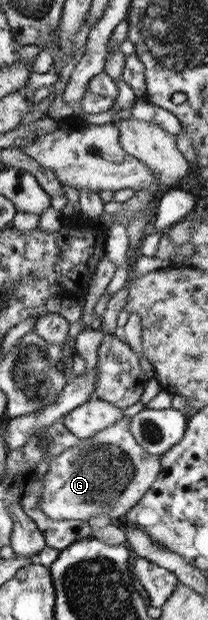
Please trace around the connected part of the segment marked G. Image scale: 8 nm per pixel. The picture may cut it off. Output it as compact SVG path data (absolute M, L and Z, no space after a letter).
M120 418L51 459L43 475L44 486L36 509L56 521L87 521L95 515L106 515L109 520L122 519L126 511L148 491L160 468L157 459L136 443L128 430L128 422L128 419Z

